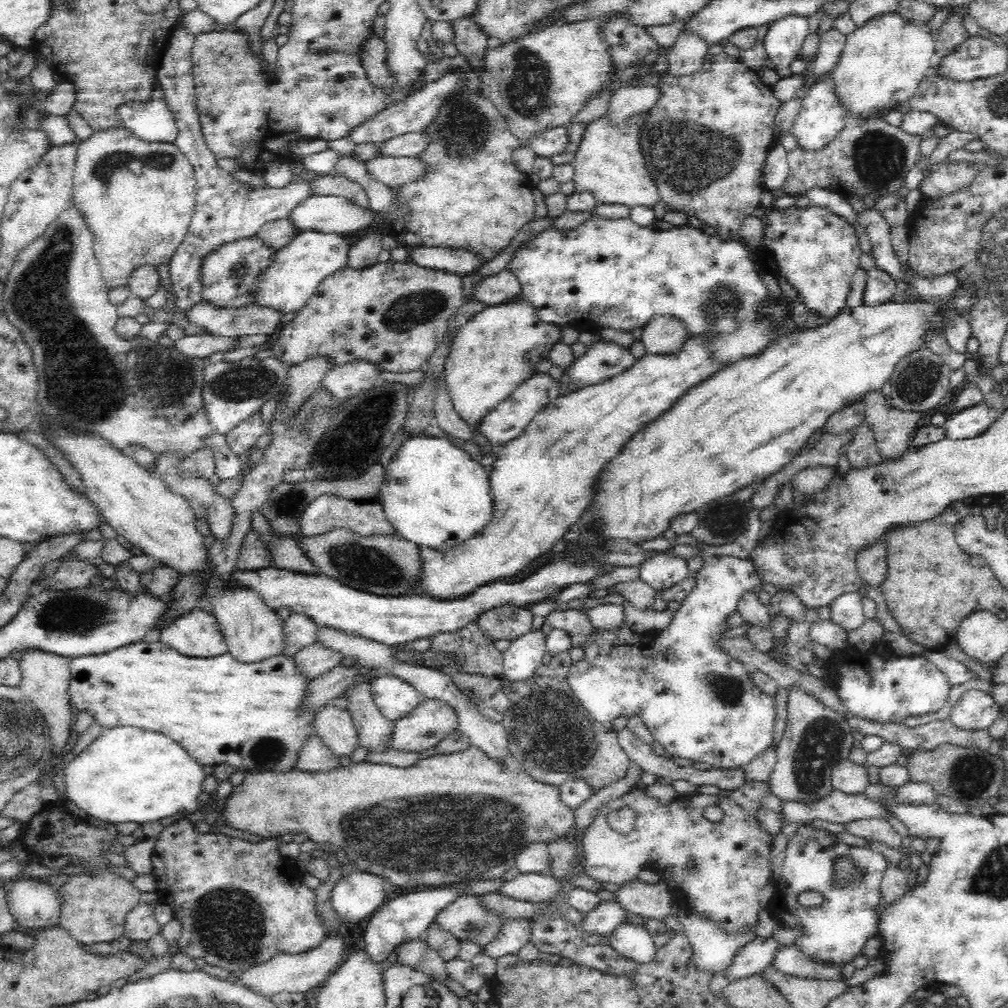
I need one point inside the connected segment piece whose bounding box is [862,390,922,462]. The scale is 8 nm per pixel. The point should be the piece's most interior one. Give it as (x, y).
(892, 429)

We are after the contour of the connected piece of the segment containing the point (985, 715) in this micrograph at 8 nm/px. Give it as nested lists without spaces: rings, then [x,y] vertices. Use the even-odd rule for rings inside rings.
[[[970,689],[963,692],[960,700],[951,708],[949,719],[964,730],[984,730],[1000,714],[1001,706],[985,691]]]

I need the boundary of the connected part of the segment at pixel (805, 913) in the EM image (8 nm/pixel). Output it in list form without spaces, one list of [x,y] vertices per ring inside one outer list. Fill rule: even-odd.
[[[802,824],[789,838],[782,874],[773,882],[774,894],[766,908],[776,922],[802,932],[794,945],[806,957],[836,966],[852,962],[855,956],[861,954],[866,941],[877,935],[881,915],[888,906],[880,892],[887,864],[882,854],[873,852],[869,847],[859,848],[836,842],[826,830]],[[842,856],[850,857],[862,876],[852,881],[850,886],[838,888],[834,885],[834,860]],[[808,890],[820,892],[824,902],[814,908],[801,906],[797,896]]]

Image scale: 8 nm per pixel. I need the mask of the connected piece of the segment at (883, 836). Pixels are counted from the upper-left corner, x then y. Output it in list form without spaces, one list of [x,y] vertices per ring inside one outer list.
[[[864,818],[846,824],[847,833],[868,841],[886,844],[888,848],[899,849],[902,836],[884,818]]]

